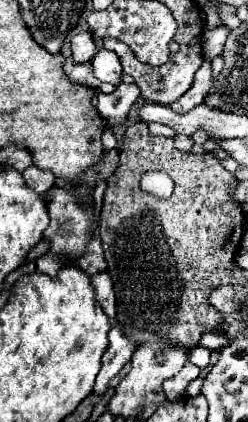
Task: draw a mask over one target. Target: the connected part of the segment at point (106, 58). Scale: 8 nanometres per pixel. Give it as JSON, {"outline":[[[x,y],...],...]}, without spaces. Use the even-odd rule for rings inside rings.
{"outline":[[[100,50],[94,60],[92,60],[92,66],[94,66],[94,76],[100,80],[100,82],[110,82],[114,86],[120,84],[120,76],[122,76],[122,66],[120,66],[120,60],[114,52],[110,50]]]}

